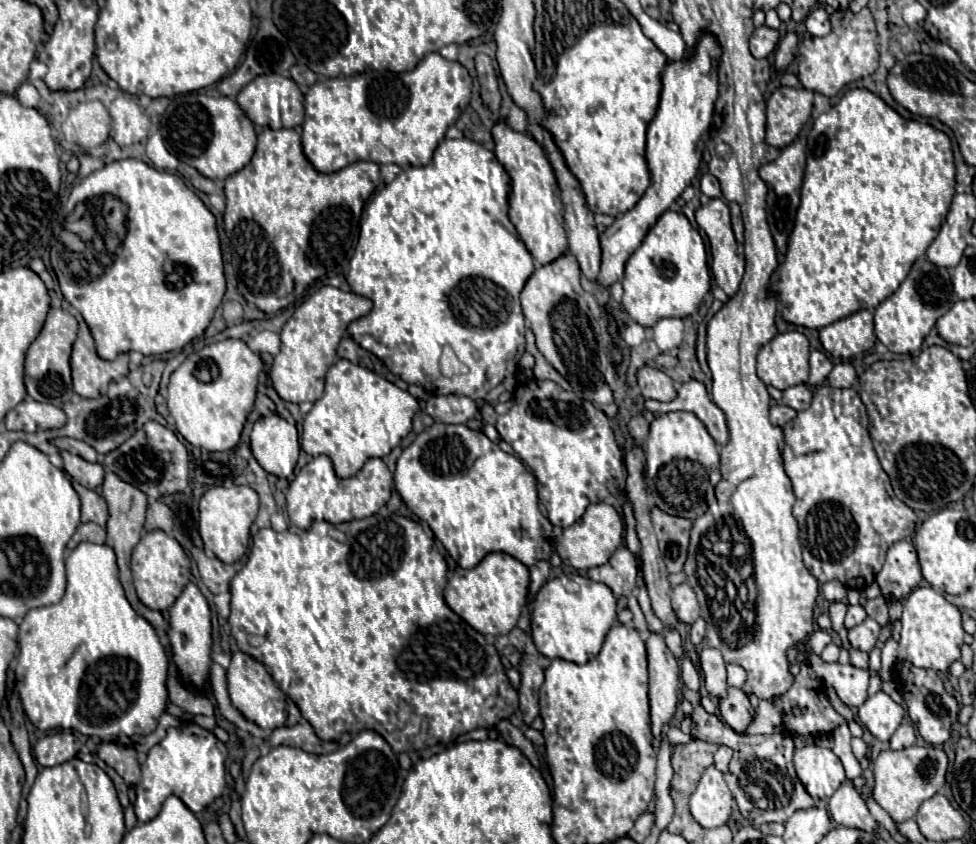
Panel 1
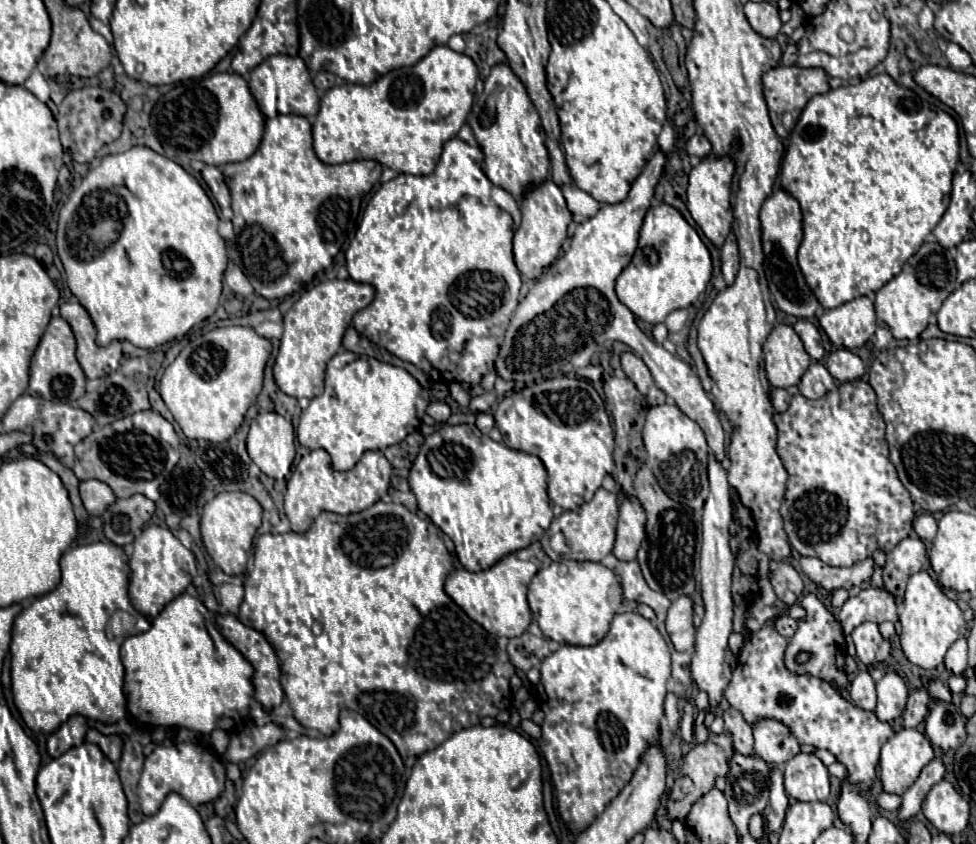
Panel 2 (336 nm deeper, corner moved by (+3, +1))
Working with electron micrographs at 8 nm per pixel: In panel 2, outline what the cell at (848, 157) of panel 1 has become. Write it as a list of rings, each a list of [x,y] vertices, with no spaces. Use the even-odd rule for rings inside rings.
[[[873,75],[865,81],[859,81],[855,85],[843,85],[839,89],[831,89],[825,95],[813,97],[807,107],[803,109],[793,133],[791,143],[787,147],[787,153],[781,163],[781,187],[793,193],[793,197],[801,205],[803,213],[803,241],[801,241],[797,261],[801,267],[801,273],[805,277],[807,287],[817,297],[823,309],[839,307],[851,299],[857,297],[871,297],[875,291],[879,291],[885,283],[889,283],[897,273],[901,273],[905,261],[917,253],[917,249],[923,245],[925,237],[935,229],[939,219],[943,217],[947,205],[949,205],[949,193],[951,193],[951,179],[955,173],[959,161],[959,129],[953,117],[949,117],[941,109],[931,109],[929,103],[921,101],[913,91],[899,87],[889,75]]]

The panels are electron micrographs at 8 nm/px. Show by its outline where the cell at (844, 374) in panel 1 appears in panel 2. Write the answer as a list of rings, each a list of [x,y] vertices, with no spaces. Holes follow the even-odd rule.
[[[837,349],[837,351],[833,351],[827,357],[827,369],[841,383],[855,381],[855,379],[859,379],[865,373],[863,361],[855,353],[851,353],[849,349]]]

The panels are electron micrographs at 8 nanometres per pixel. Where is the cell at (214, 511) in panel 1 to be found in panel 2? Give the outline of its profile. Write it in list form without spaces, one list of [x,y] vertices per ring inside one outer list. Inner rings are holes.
[[[243,491],[235,493],[219,493],[205,507],[201,515],[201,539],[211,555],[211,559],[227,573],[227,575],[243,575],[249,561],[249,551],[253,547],[253,535],[261,525],[261,505],[255,497]]]

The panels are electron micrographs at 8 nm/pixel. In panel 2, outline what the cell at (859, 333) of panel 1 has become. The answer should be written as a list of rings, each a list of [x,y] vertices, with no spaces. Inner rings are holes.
[[[857,297],[845,305],[825,311],[819,323],[833,345],[845,349],[863,347],[875,333],[875,309],[869,297]]]

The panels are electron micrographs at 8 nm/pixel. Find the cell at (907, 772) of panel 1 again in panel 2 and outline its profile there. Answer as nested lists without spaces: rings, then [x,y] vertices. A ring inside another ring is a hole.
[[[917,729],[897,731],[883,747],[879,759],[879,779],[887,793],[903,795],[919,777],[921,769],[935,759],[929,739]]]

